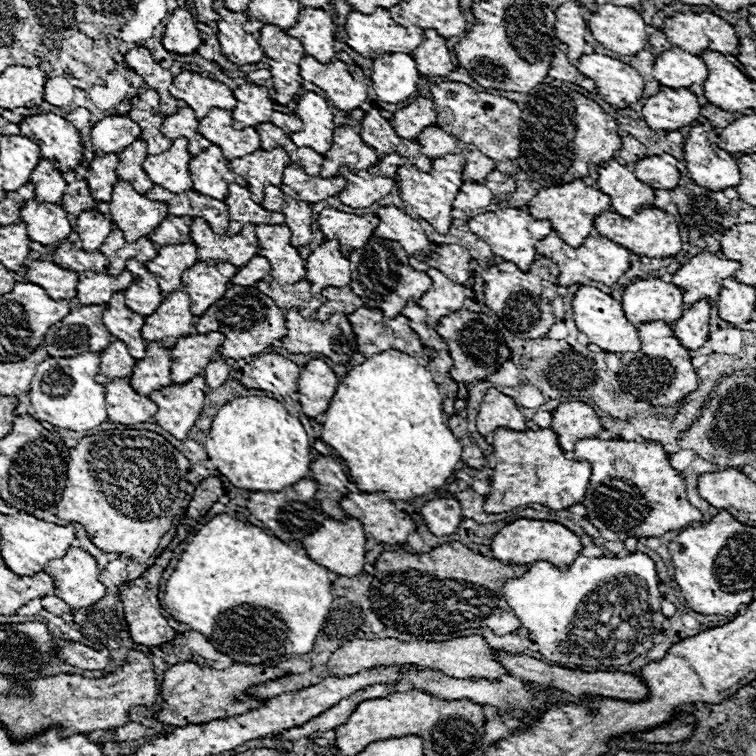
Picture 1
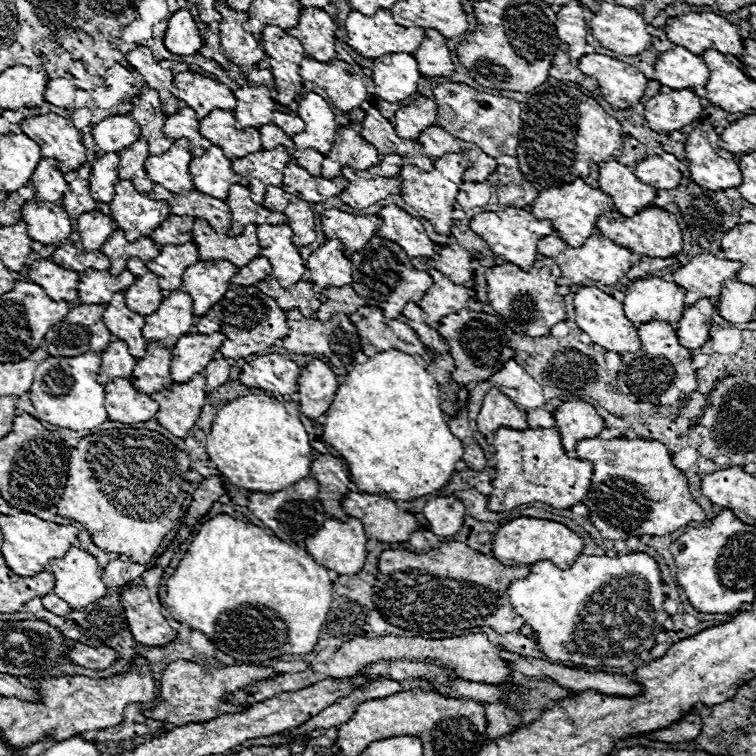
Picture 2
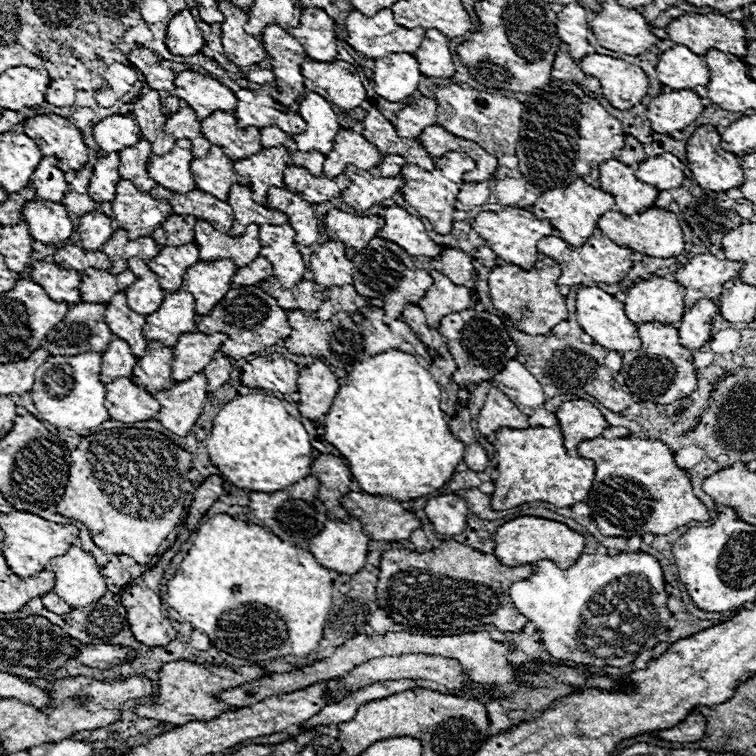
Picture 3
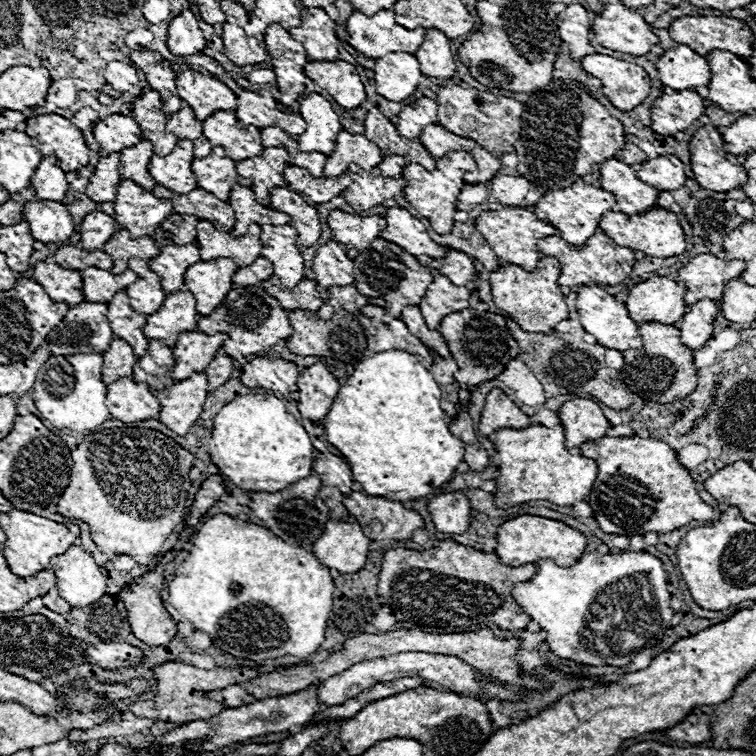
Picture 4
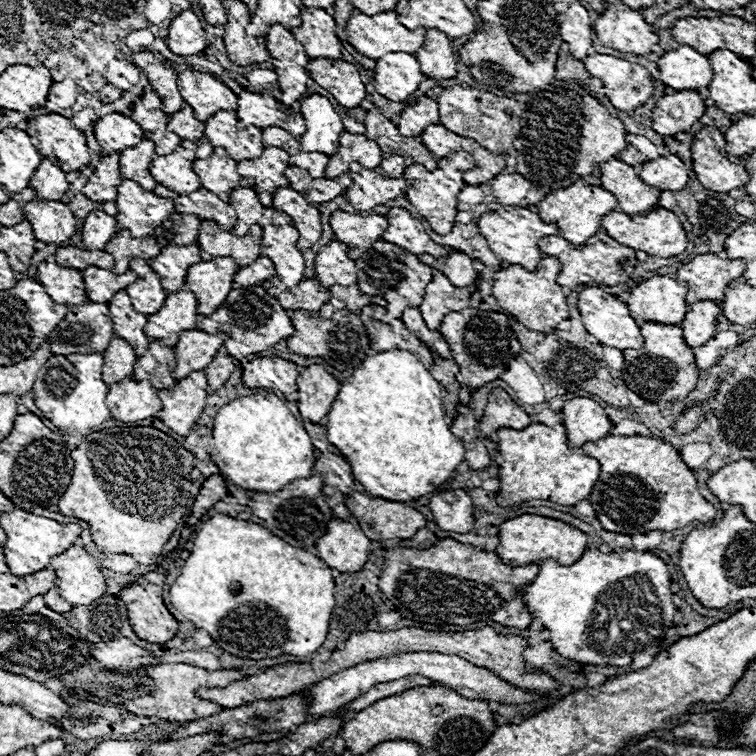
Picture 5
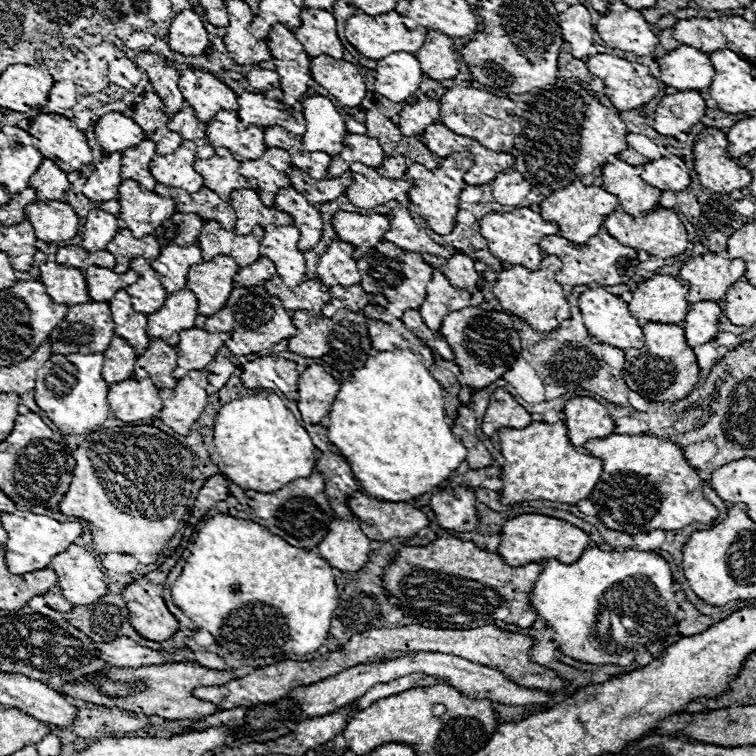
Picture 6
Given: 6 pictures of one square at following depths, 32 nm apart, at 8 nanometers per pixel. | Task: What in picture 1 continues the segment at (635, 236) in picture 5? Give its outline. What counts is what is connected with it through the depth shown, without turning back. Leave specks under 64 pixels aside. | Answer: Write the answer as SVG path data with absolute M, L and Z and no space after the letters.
M648 208L648 212L638 212L632 218L624 218L618 212L602 212L600 220L596 220L596 230L610 238L612 242L632 250L638 256L648 256L648 258L670 258L676 256L682 250L682 240L680 240L680 230L672 214L660 210L660 208Z

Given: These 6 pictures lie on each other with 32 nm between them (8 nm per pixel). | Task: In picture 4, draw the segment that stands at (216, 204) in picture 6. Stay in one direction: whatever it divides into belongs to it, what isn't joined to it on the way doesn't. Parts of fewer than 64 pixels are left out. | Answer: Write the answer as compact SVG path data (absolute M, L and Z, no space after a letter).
M158 184L152 190L152 194L172 200L176 214L192 214L200 220L212 220L212 224L216 224L216 228L224 228L226 232L230 232L236 224L236 214L232 210L232 206L228 202L218 200L214 194L210 194L202 188L196 188L196 192L190 192L188 196L184 196L184 194L176 194L168 188L162 188Z

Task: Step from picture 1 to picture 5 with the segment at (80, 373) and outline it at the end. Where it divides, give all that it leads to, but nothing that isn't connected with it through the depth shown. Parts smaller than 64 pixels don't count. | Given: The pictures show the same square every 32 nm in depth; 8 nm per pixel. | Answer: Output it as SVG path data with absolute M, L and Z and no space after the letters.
M88 354L88 364L82 364L82 370L76 370L64 356L52 356L36 376L34 384L34 402L44 412L44 416L60 430L90 434L96 432L102 422L112 418L110 408L106 406L108 386L102 382L102 354Z

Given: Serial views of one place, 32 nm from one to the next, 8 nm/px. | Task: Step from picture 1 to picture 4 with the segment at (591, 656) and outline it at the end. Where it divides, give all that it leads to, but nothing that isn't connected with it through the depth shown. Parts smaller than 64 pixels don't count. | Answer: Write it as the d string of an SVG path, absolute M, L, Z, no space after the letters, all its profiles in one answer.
M628 550L620 554L584 552L570 568L562 568L554 560L540 560L536 566L536 576L530 582L516 584L512 596L524 608L524 612L528 612L528 616L548 632L546 642L560 658L590 666L628 666L630 654L654 646L654 638L660 634L658 628L670 624L674 616L674 610L670 608L672 596L668 592L668 574L662 560L654 554Z

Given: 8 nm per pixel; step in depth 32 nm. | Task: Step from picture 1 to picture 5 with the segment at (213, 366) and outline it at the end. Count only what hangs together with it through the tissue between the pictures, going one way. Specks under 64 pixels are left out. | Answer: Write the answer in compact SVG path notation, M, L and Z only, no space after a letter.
M216 356L214 360L212 360L212 364L208 364L208 368L204 370L206 372L206 378L208 378L208 384L212 386L212 388L222 388L224 386L224 382L230 378L230 374L234 372L234 364L232 364L232 358L230 356Z

